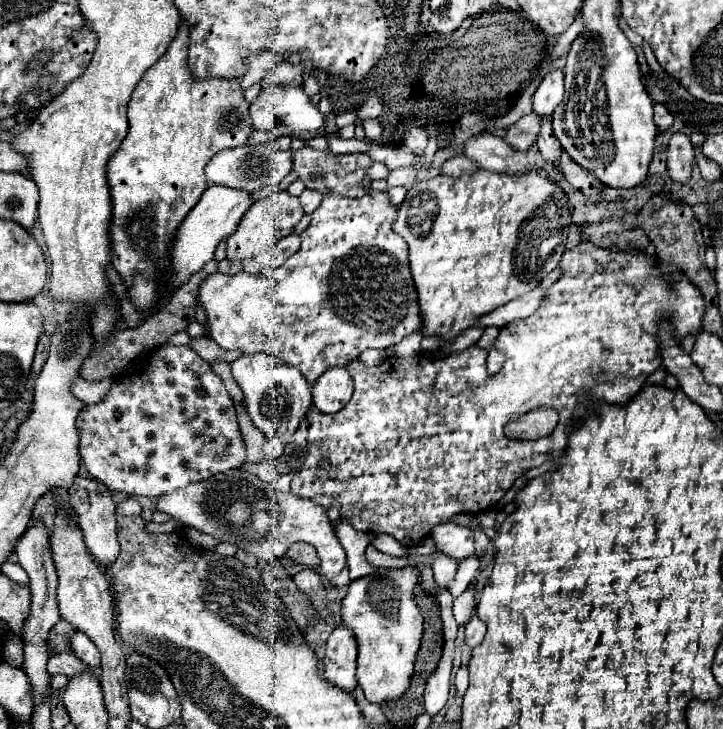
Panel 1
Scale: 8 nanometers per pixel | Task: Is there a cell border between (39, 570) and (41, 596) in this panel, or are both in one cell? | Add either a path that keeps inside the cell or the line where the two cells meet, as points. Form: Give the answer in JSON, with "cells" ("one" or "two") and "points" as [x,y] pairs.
{"cells":"one","points":[[41,583]]}

